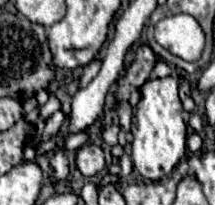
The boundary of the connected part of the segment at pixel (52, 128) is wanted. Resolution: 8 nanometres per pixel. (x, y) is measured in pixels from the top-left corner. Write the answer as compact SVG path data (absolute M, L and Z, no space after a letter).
M62 111L54 113L47 121L42 135L42 142L49 141L56 135L64 122L65 114Z

